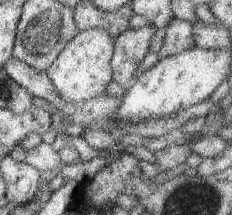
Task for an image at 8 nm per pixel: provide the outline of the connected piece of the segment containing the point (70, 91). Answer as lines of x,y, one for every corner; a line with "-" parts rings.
93,28
79,31
45,73
51,78
59,95
68,102
91,99
104,94
106,87
113,81
111,60
114,51
115,39
107,30

